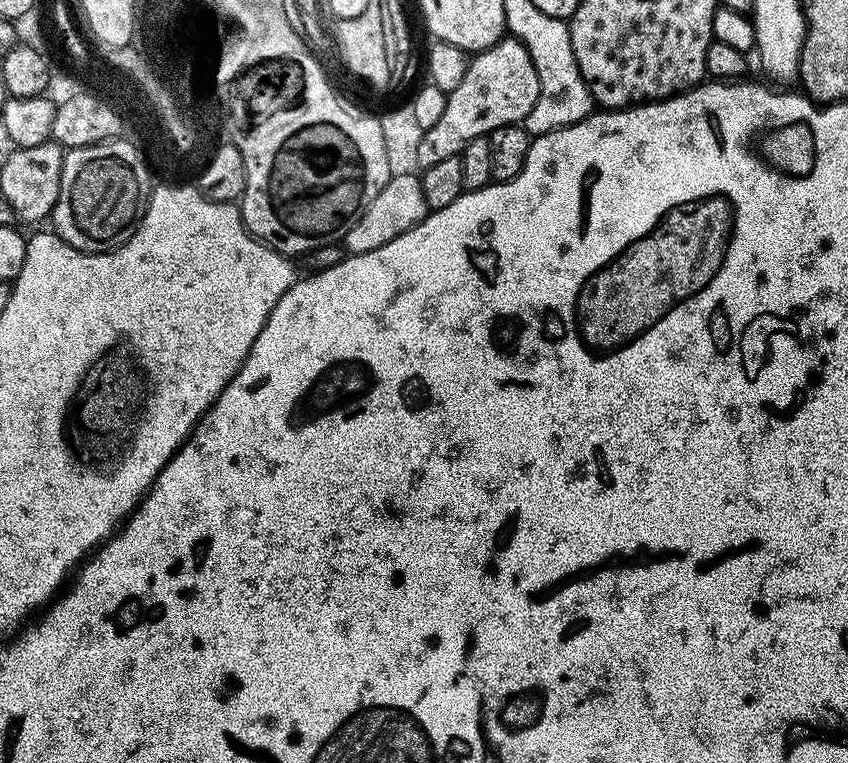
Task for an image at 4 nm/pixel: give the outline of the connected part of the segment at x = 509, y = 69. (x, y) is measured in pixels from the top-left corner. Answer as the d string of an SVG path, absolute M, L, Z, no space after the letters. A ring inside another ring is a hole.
M505 38L490 46L484 52L475 53L468 61L466 78L458 85L458 90L447 93L446 110L442 110L442 118L434 122L434 126L424 129L422 142L418 142L418 165L421 169L435 166L445 158L459 156L461 150L474 138L488 136L507 124L520 124L530 114L538 99L538 70L534 68L530 54L521 40Z

